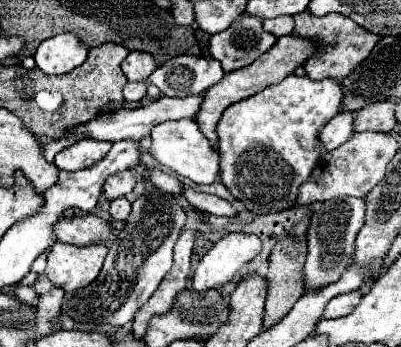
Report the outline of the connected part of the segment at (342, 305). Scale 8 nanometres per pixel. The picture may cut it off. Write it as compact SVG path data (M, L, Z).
M354 290L354 292L348 292L348 294L340 294L336 298L332 298L324 310L324 318L342 318L342 316L348 316L360 302L362 298L362 292L360 290Z

